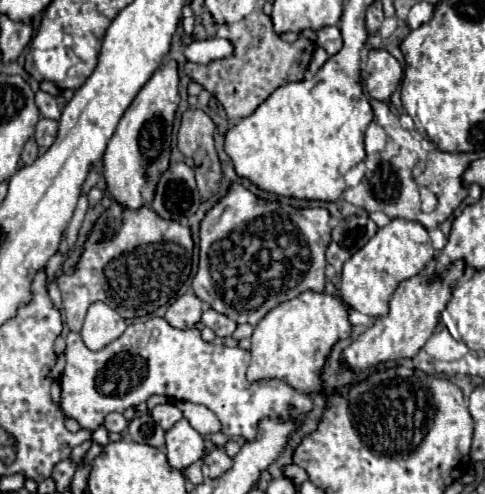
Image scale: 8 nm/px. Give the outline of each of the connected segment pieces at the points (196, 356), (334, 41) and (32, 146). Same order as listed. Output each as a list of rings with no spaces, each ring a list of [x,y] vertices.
[[[164,318],[130,324],[118,340],[100,352],[88,350],[82,336],[78,332],[70,332],[66,338],[64,358],[66,368],[60,378],[60,410],[64,418],[74,418],[80,428],[90,432],[104,424],[106,414],[124,412],[130,406],[146,402],[154,394],[204,404],[218,416],[226,436],[244,440],[256,438],[256,424],[266,416],[276,418],[290,414],[292,410],[312,410],[312,400],[284,380],[272,378],[248,382],[248,350],[204,342],[198,328],[178,330]]]
[[[328,26],[328,28],[322,28],[320,32],[316,32],[316,36],[318,36],[318,44],[320,44],[322,48],[326,48],[326,52],[328,52],[330,56],[334,56],[334,54],[340,52],[340,48],[342,48],[340,28]]]
[[[30,138],[26,144],[24,144],[24,150],[22,150],[22,160],[24,164],[32,164],[38,156],[38,144],[34,138]]]

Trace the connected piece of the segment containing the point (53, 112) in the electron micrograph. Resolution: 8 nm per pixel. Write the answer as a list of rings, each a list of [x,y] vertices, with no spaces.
[[[42,90],[36,92],[36,106],[38,106],[38,110],[40,110],[40,114],[44,118],[52,118],[52,120],[60,118],[60,106],[58,106],[58,102],[54,100],[54,96],[50,96],[50,94],[42,92]]]

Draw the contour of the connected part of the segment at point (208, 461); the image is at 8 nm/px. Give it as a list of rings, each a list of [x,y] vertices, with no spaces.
[[[214,446],[204,458],[202,458],[202,472],[204,478],[218,478],[222,476],[226,470],[232,468],[232,458],[226,454],[226,450],[222,446]]]

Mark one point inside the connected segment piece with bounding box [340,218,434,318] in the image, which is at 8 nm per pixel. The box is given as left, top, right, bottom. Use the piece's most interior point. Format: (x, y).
(402, 249)

